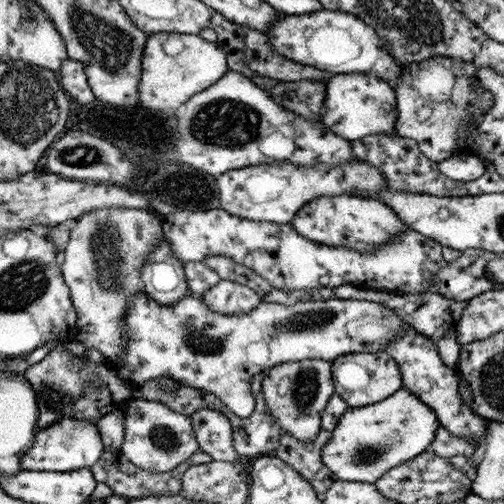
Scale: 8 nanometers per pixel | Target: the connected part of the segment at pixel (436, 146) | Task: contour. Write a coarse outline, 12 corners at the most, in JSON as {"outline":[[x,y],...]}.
{"outline":[[437,55],[392,85],[395,133],[434,163],[493,104],[471,62]]}

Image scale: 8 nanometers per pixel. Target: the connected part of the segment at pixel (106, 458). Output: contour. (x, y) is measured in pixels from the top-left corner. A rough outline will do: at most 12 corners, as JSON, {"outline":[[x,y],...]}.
{"outline":[[119,450],[88,470],[128,500],[181,494],[185,468],[151,474]]}

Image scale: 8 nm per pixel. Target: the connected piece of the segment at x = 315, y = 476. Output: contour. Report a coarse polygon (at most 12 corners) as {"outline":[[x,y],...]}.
{"outline":[[319,429],[301,442],[282,432],[272,453],[309,482],[321,500],[336,481],[321,463]]}

